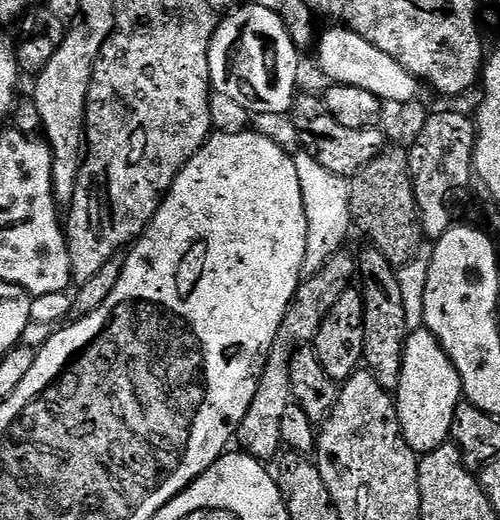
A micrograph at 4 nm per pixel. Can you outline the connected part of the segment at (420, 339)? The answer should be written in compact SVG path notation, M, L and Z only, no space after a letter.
M421 327L409 334L403 349L402 373L396 390L398 418L404 439L414 452L425 455L451 440L453 416L464 400L462 380L430 330Z

